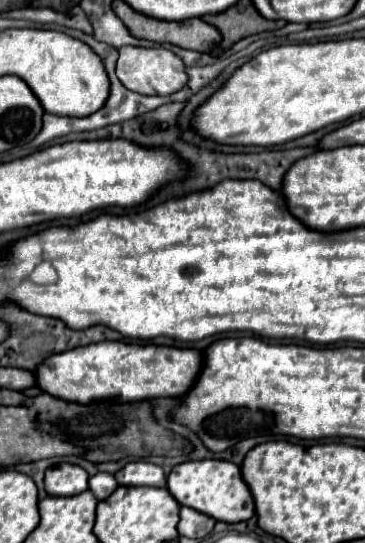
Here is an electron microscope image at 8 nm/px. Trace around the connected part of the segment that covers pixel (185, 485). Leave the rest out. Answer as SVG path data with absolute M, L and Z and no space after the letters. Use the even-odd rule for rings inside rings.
M204 459L204 461L188 461L182 465L176 465L168 475L168 491L176 497L180 505L192 507L204 515L214 517L216 521L240 523L240 521L248 521L254 515L252 493L242 479L240 467L230 461Z

